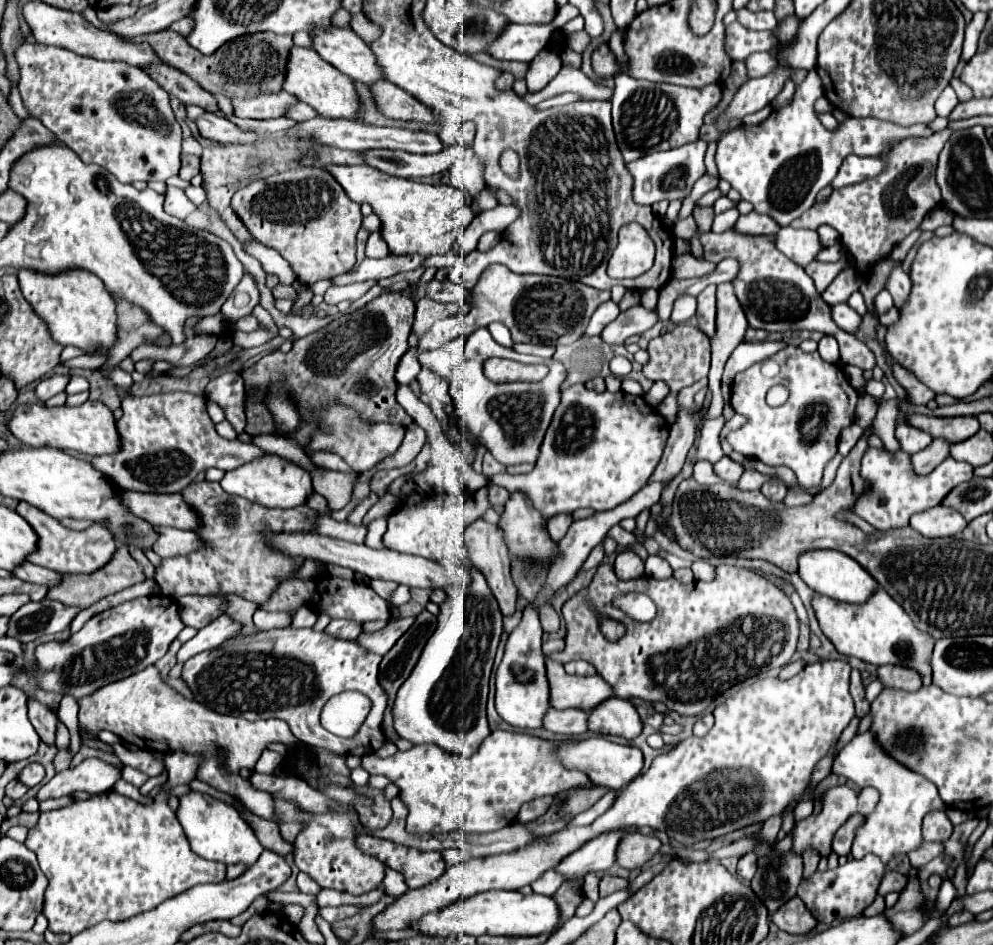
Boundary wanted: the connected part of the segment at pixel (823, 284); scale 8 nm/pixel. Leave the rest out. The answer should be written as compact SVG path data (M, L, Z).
M848 255L842 257L838 263L818 263L818 261L812 261L812 263L806 265L806 273L814 279L818 293L822 293L822 291L834 281L834 277L836 277L844 267L850 267L850 265L854 265L854 263L850 261Z

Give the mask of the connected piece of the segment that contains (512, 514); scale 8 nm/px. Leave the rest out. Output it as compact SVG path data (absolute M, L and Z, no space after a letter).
M520 491L510 493L498 525L502 525L506 533L506 543L510 545L512 555L538 557L538 561L548 561L558 555L558 547L550 539L542 525L542 515L534 509L528 495Z

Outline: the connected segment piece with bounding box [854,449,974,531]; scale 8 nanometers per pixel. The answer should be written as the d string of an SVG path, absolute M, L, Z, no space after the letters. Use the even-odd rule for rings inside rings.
M880 449L866 451L860 473L864 479L868 479L872 483L872 489L862 499L858 499L854 513L858 517L862 517L864 521L868 521L874 529L886 531L886 529L894 529L894 527L906 527L910 515L940 505L942 497L946 497L946 493L950 493L950 489L954 489L962 481L970 481L972 469L974 469L968 463L960 463L960 461L954 461L952 457L948 457L930 475L920 477L908 465L910 465L910 457L904 451L900 451L900 453L890 453L890 451L880 451Z

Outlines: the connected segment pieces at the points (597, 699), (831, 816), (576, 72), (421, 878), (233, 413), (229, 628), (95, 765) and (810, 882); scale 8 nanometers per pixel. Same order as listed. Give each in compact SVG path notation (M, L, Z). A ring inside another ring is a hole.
M546 661L546 671L550 681L550 703L554 709L576 707L592 711L614 695L614 689L602 681L600 675L568 675L562 663L556 661Z
M846 785L832 787L822 799L822 811L802 819L794 829L794 847L792 851L802 853L808 845L816 847L820 855L830 855L830 837L836 829L858 811L858 795Z
M564 65L560 69L560 73L538 93L528 93L524 95L524 99L530 105L538 105L540 101L560 95L560 93L578 93L584 99L610 99L612 97L612 89L602 85L600 81L592 81L590 77L586 77L586 73L582 73L578 67L574 65Z
M362 835L362 839L358 839L358 845L364 853L386 861L390 869L402 873L410 889L424 887L446 871L446 863L438 851L426 853L372 835Z
M234 371L218 375L206 389L206 397L224 407L226 419L234 425L236 433L242 433L246 426L244 390L242 375Z
M216 617L210 625L202 627L190 641L186 641L180 651L178 651L178 661L184 663L190 657L194 657L200 651L208 651L208 649L216 649L220 647L224 641L236 637L242 631L242 625L230 617Z
M88 757L74 769L66 769L56 773L46 785L38 791L38 801L50 799L50 797L62 797L72 795L76 791L88 791L88 793L102 793L114 787L114 783L120 779L120 769L98 759Z
M866 855L860 861L850 859L846 865L838 865L836 869L826 869L826 871L814 871L808 879L802 879L798 887L798 897L804 901L808 911L816 917L816 921L830 925L834 921L860 915L874 901L878 881L882 879L884 871L886 867L874 855Z

